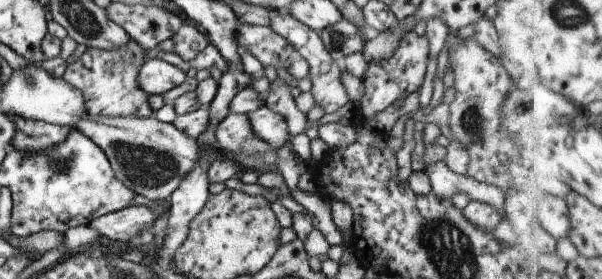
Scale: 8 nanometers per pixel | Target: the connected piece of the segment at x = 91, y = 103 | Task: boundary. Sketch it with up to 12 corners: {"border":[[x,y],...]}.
{"border":[[90,47],[67,64],[90,117],[153,117],[145,52]]}

